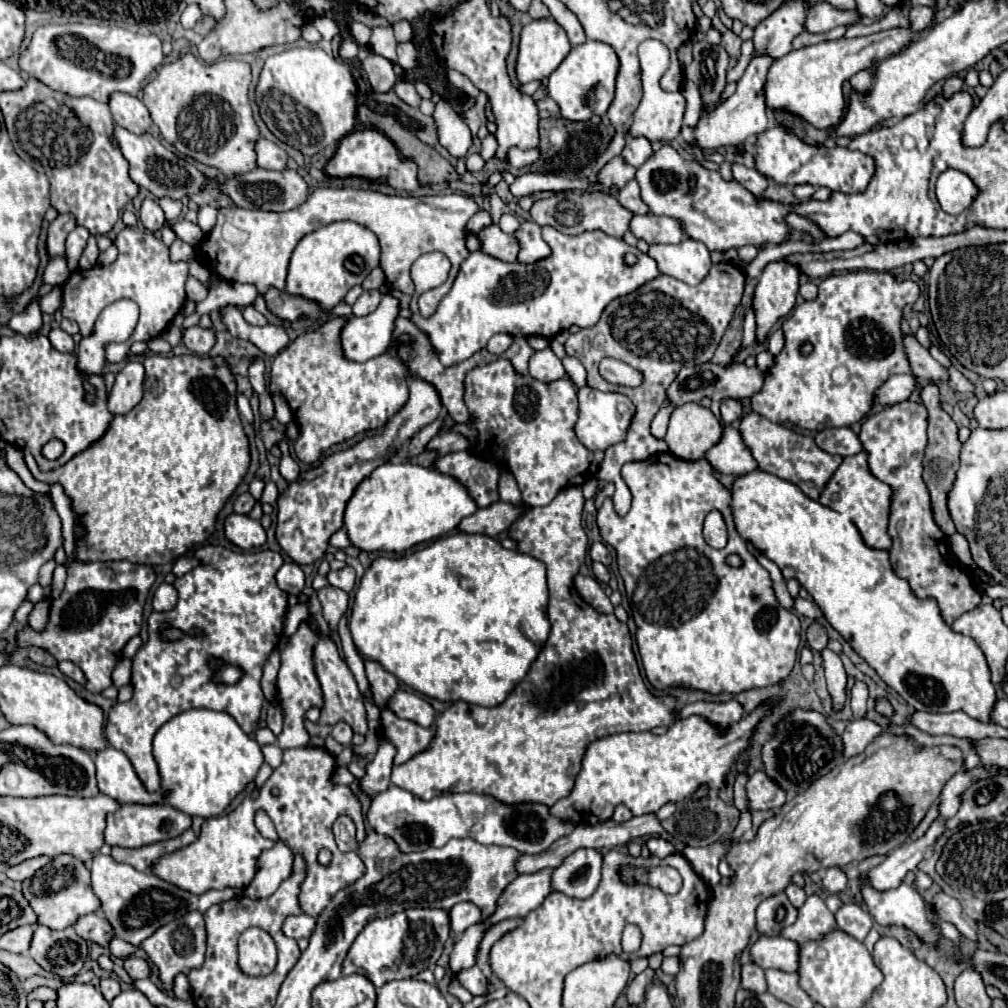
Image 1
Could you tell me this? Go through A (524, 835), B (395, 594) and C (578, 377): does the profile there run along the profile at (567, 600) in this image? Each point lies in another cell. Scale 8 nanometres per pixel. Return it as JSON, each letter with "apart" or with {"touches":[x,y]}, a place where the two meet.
{"A":{"touches":[467,792]},"B":{"touches":[539,650]},"C":"apart"}

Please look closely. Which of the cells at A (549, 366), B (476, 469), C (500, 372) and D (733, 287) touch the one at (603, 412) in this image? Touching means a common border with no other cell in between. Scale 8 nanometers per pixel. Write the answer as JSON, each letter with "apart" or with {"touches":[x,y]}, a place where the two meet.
{"A":"apart","B":"apart","C":{"touches":[575,424]},"D":{"touches":[629,399]}}

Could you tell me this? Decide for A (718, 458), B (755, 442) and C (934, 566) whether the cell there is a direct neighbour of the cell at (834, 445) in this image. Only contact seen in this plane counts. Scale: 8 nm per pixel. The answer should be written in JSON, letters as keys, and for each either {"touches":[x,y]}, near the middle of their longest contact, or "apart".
{"A":"apart","B":{"touches":[823,449]},"C":{"touches":[860,442]}}

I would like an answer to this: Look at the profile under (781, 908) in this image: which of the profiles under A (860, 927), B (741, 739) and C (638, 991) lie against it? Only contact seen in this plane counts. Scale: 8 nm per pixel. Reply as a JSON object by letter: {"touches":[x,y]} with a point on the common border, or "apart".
{"A":"apart","B":"apart","C":"apart"}

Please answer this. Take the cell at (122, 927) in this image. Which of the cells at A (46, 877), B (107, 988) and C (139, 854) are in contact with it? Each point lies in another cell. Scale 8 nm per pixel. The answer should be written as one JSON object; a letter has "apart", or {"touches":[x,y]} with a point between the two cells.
{"A":{"touches":[92,889]},"B":"apart","C":{"touches":[128,864]}}

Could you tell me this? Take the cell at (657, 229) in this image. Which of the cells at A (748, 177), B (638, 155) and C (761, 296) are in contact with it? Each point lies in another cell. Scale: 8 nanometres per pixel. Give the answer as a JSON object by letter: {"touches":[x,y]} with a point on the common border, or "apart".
{"A":"apart","B":"apart","C":"apart"}

